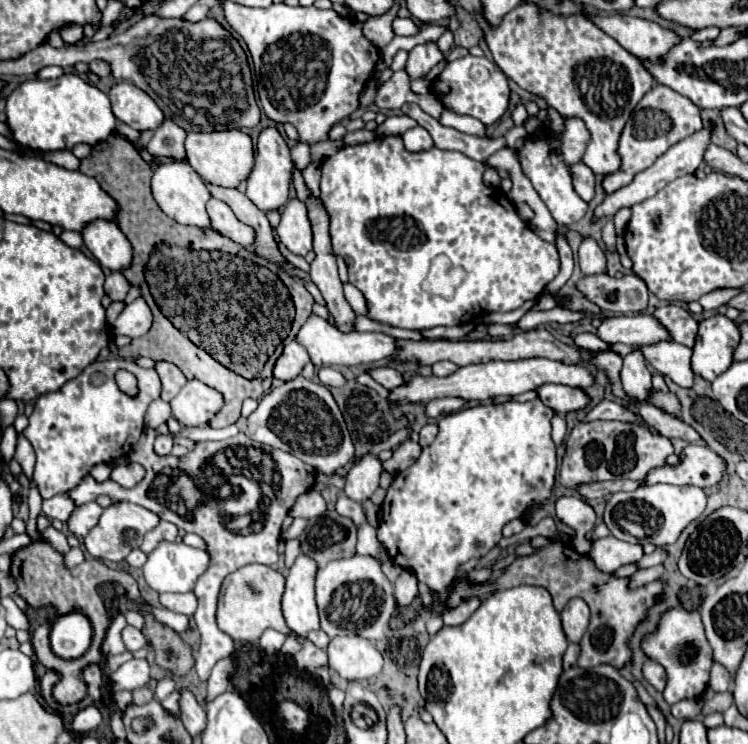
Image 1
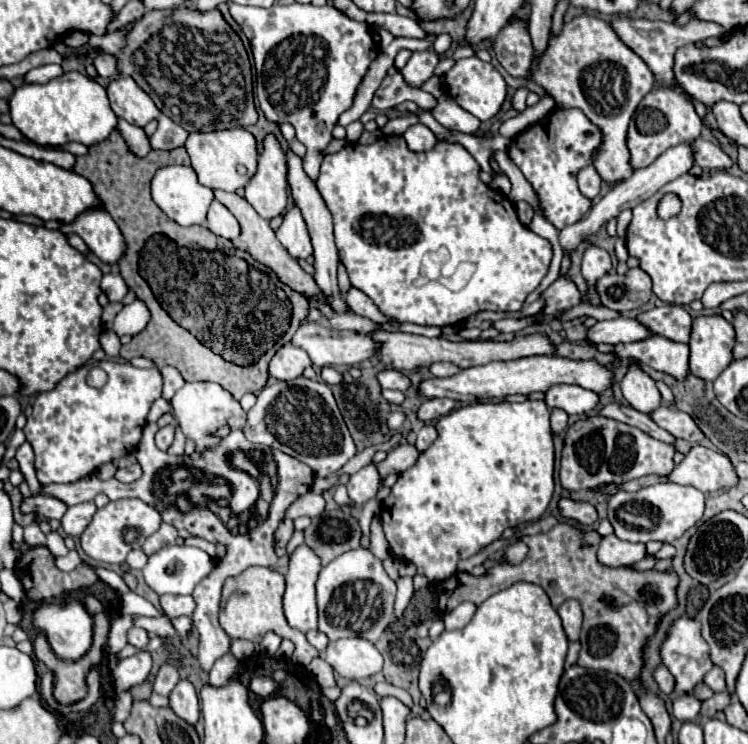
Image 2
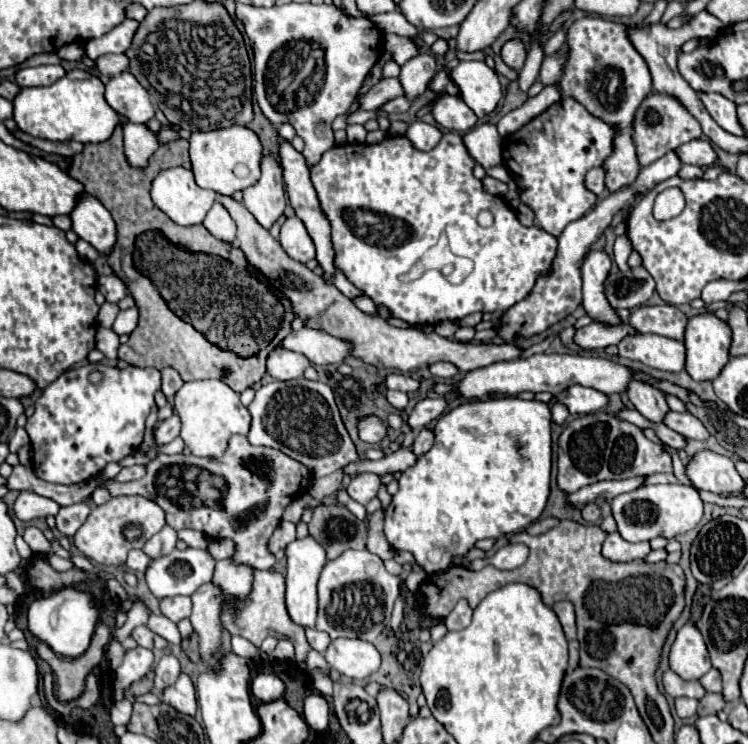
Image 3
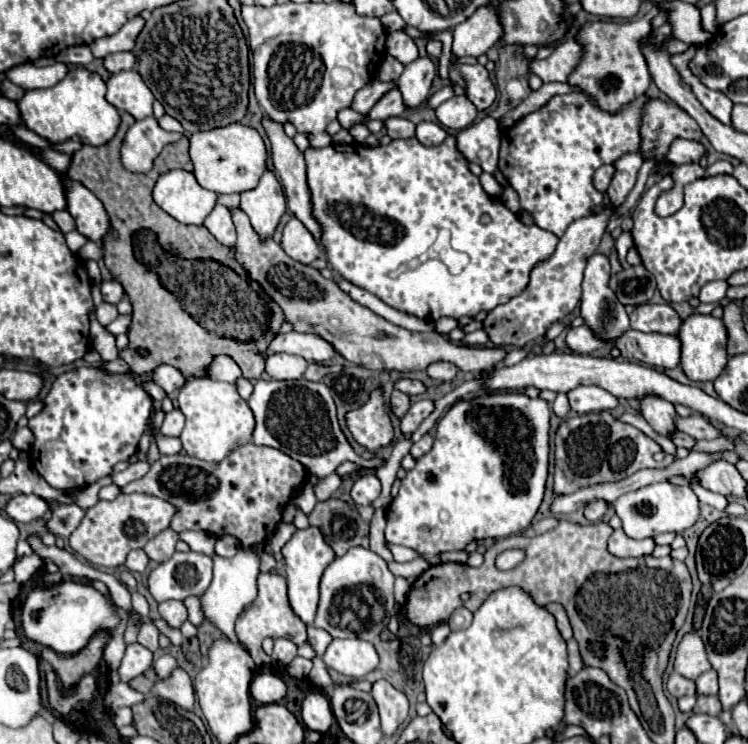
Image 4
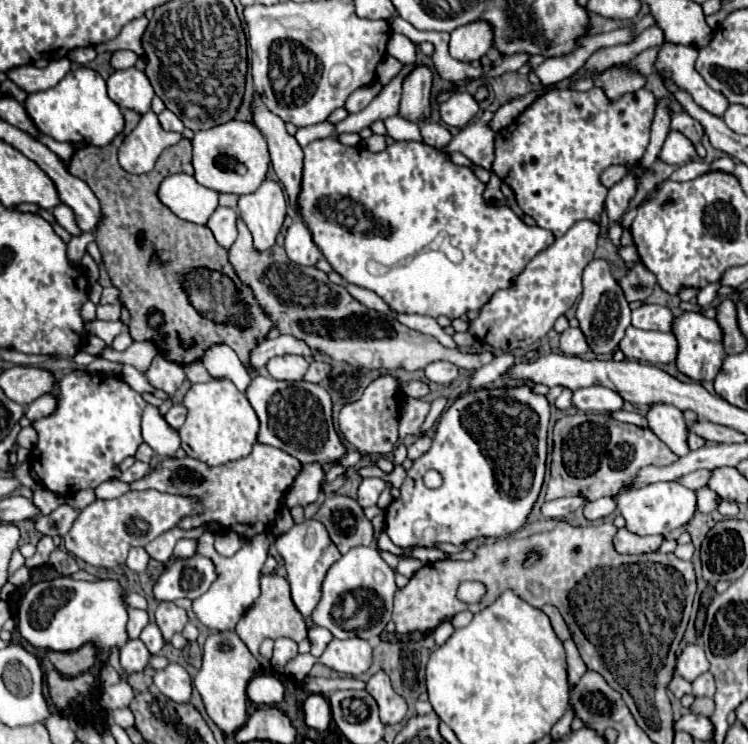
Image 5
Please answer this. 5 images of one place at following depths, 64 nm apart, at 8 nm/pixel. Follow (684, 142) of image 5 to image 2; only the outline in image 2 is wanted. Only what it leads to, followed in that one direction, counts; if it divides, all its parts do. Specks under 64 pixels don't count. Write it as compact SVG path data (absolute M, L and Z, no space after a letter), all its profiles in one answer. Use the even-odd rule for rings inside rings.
M696 138L692 144L692 156L694 156L694 164L700 166L700 168L706 168L706 170L724 170L724 168L730 168L732 162L730 158L720 150L718 144L714 142L708 142L708 140L702 140L702 138Z

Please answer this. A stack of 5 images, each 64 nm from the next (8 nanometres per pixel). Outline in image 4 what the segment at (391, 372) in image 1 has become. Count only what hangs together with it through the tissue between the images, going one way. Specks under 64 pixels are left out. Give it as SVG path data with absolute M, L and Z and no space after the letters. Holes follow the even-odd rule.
M404 378L404 380L396 382L396 390L404 392L408 396L418 396L418 394L426 392L426 386L420 380L408 380L408 378Z

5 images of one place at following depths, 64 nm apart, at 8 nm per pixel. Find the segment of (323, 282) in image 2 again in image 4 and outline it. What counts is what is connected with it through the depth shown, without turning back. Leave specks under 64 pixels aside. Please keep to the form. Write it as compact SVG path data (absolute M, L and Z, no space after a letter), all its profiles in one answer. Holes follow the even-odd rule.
M262 118L262 126L268 134L268 140L270 140L270 146L272 146L272 162L274 162L274 168L278 172L278 178L284 186L284 192L286 192L286 204L290 208L290 212L312 232L312 236L316 240L320 240L320 226L316 224L316 220L312 220L312 204L310 204L310 196L308 196L308 184L306 184L306 164L304 164L304 154L296 148L296 144L292 142L292 138L286 136L284 132L284 126L276 120L270 120L270 118Z

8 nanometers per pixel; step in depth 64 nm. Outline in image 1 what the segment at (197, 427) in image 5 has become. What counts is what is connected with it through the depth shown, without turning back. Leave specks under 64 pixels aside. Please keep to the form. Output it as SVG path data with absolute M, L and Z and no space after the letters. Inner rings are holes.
M190 380L170 402L174 418L186 426L196 428L208 424L224 406L224 398L216 388L200 380Z

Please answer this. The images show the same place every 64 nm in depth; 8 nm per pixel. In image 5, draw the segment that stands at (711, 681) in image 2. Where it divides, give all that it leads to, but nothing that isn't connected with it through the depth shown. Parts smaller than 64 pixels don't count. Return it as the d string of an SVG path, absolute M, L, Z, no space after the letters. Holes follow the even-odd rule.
M710 672L698 676L692 682L692 696L708 696L708 698L714 696L714 678Z

